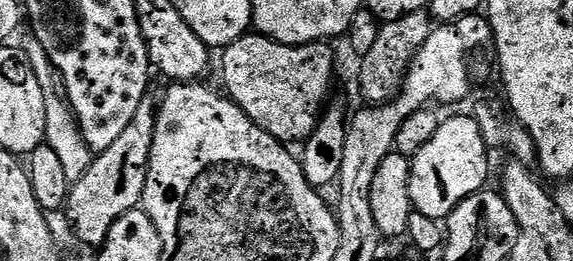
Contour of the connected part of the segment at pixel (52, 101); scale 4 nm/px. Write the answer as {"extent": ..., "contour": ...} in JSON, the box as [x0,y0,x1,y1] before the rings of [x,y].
{"extent":[19,34,95,185],"contour":[[[22,34],[19,39],[19,46],[33,68],[35,77],[39,79],[39,89],[43,92],[46,146],[54,149],[55,153],[58,154],[69,183],[71,185],[77,183],[80,177],[83,177],[83,173],[90,168],[95,155],[87,145],[73,108],[70,107],[64,95],[65,82],[62,73],[55,68],[54,63],[47,57],[43,45],[39,44],[39,39],[33,34]]]}

